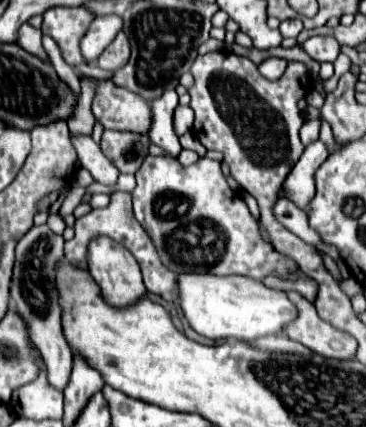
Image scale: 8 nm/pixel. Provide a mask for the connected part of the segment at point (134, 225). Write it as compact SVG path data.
M114 193L112 201L106 209L94 209L88 215L76 219L76 235L74 239L70 239L66 243L66 259L72 263L80 263L86 267L86 249L88 249L88 239L94 239L98 235L108 235L110 239L114 239L116 243L122 243L138 261L140 269L142 269L142 277L144 277L144 285L148 291L160 295L166 301L176 301L176 275L172 271L168 271L168 267L164 267L164 263L160 263L160 257L156 255L156 247L152 243L152 239L146 235L146 231L140 227L140 223L134 219L132 215L132 195L130 193Z

